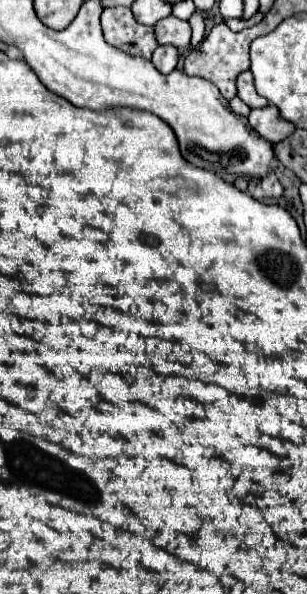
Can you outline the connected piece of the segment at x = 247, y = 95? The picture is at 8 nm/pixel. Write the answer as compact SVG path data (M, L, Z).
M250 70L240 72L240 76L238 76L236 82L238 82L238 98L244 100L250 108L262 108L262 106L268 104L268 100L264 100L264 98L256 92Z

